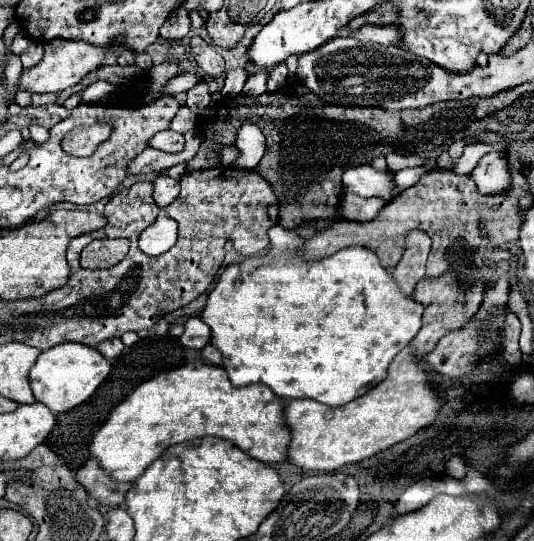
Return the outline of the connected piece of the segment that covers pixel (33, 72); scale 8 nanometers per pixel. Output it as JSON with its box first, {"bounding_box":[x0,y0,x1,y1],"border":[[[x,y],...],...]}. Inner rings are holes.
{"bounding_box":[17,39,105,93],"border":[[[53,39],[45,43],[45,55],[43,59],[29,69],[23,69],[21,79],[17,81],[17,91],[31,91],[31,93],[61,93],[63,89],[79,83],[85,75],[95,71],[105,57],[105,49],[97,49],[89,43],[77,43],[77,41],[65,41],[65,39]]]}

